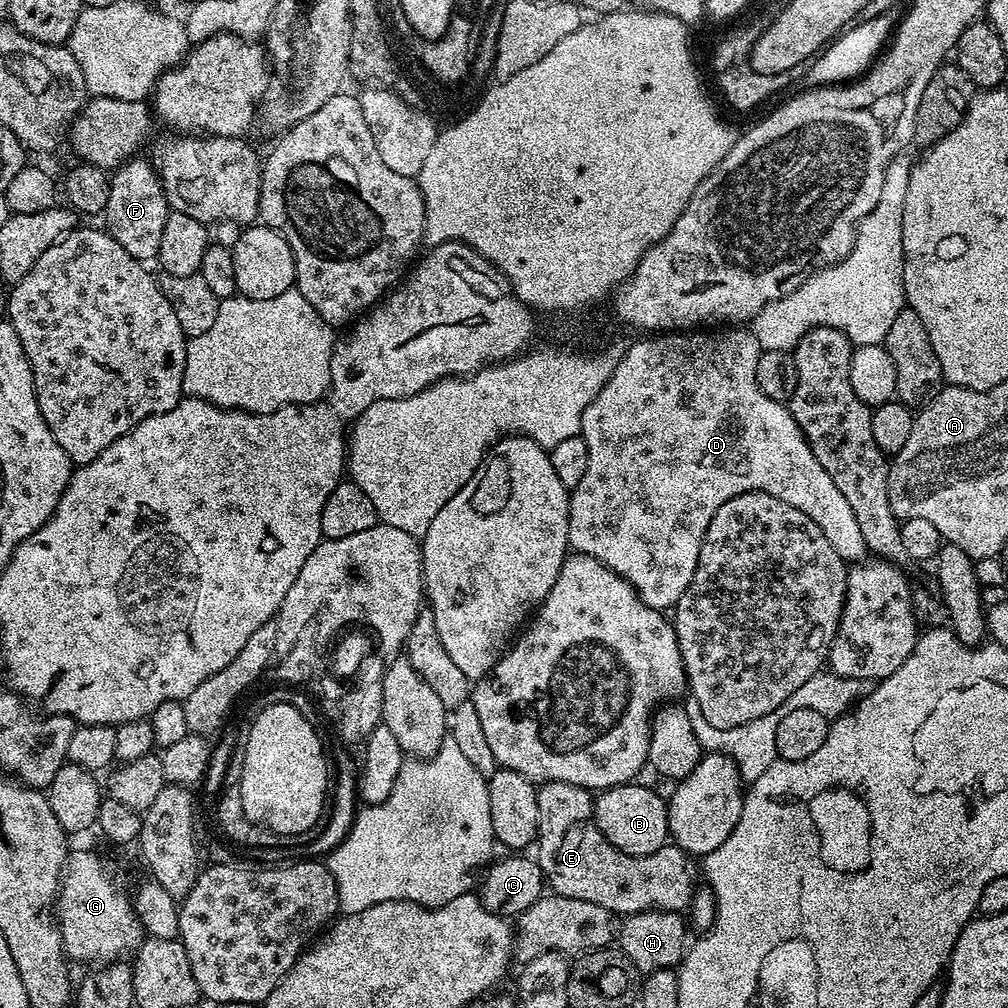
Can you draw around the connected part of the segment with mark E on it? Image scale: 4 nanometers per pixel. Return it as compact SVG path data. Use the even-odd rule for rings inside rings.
M550 782L537 787L536 797L540 811L540 831L534 841L534 859L543 872L547 887L553 893L597 903L620 918L653 910L683 913L691 905L692 898L698 891L696 872L692 869L694 860L676 843L663 844L649 856L631 856L615 848L604 837L602 830L598 830L595 820L592 819L594 796L589 789L570 782Z

